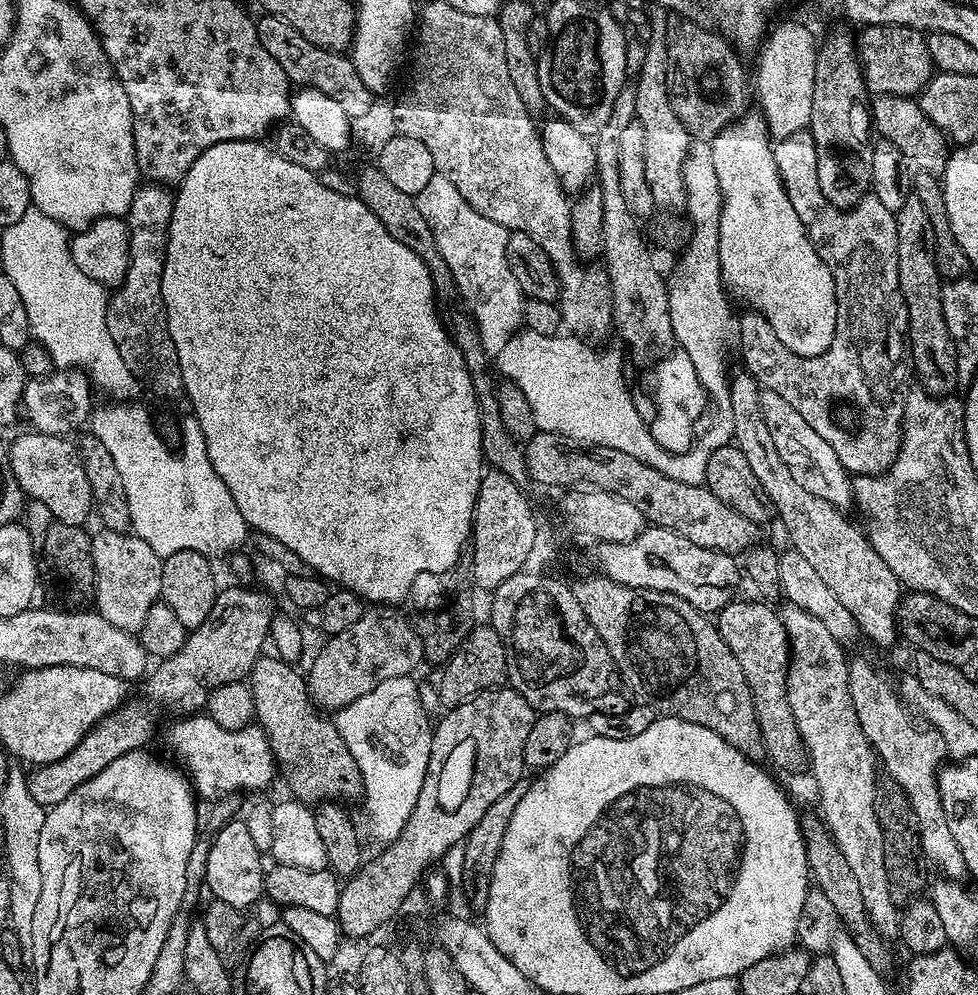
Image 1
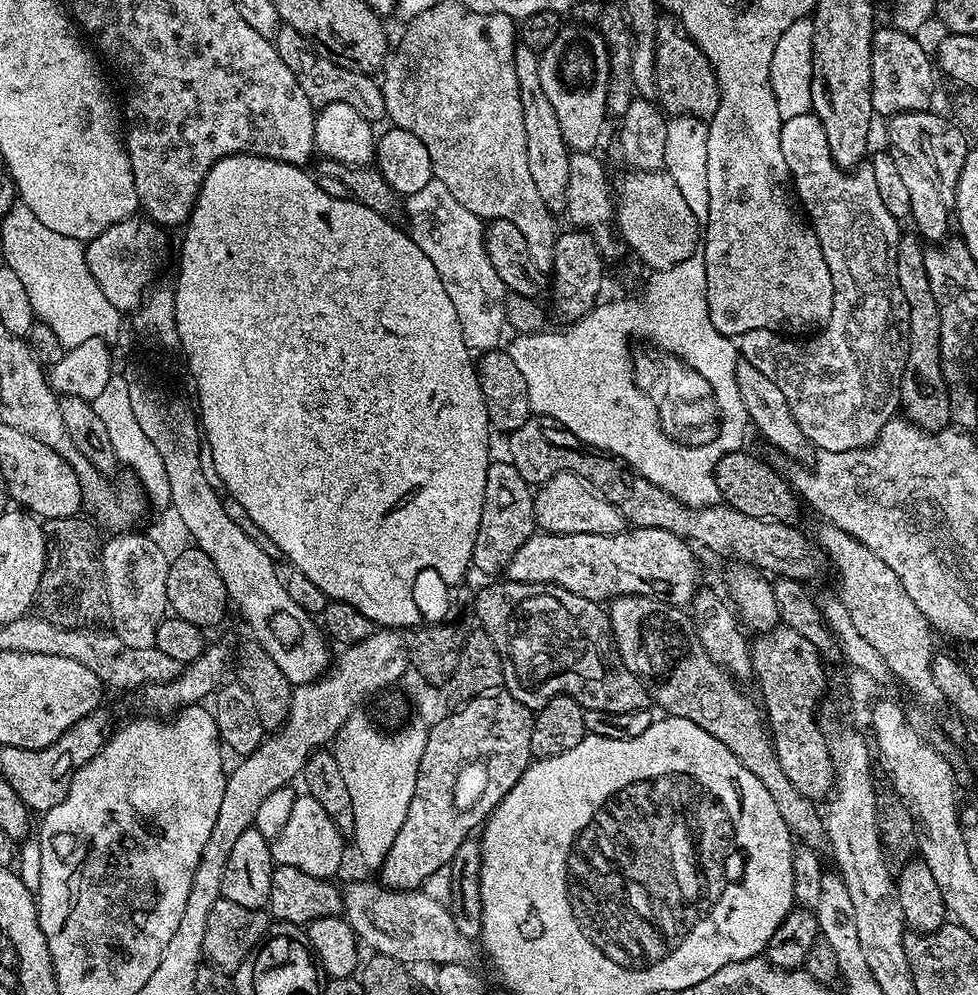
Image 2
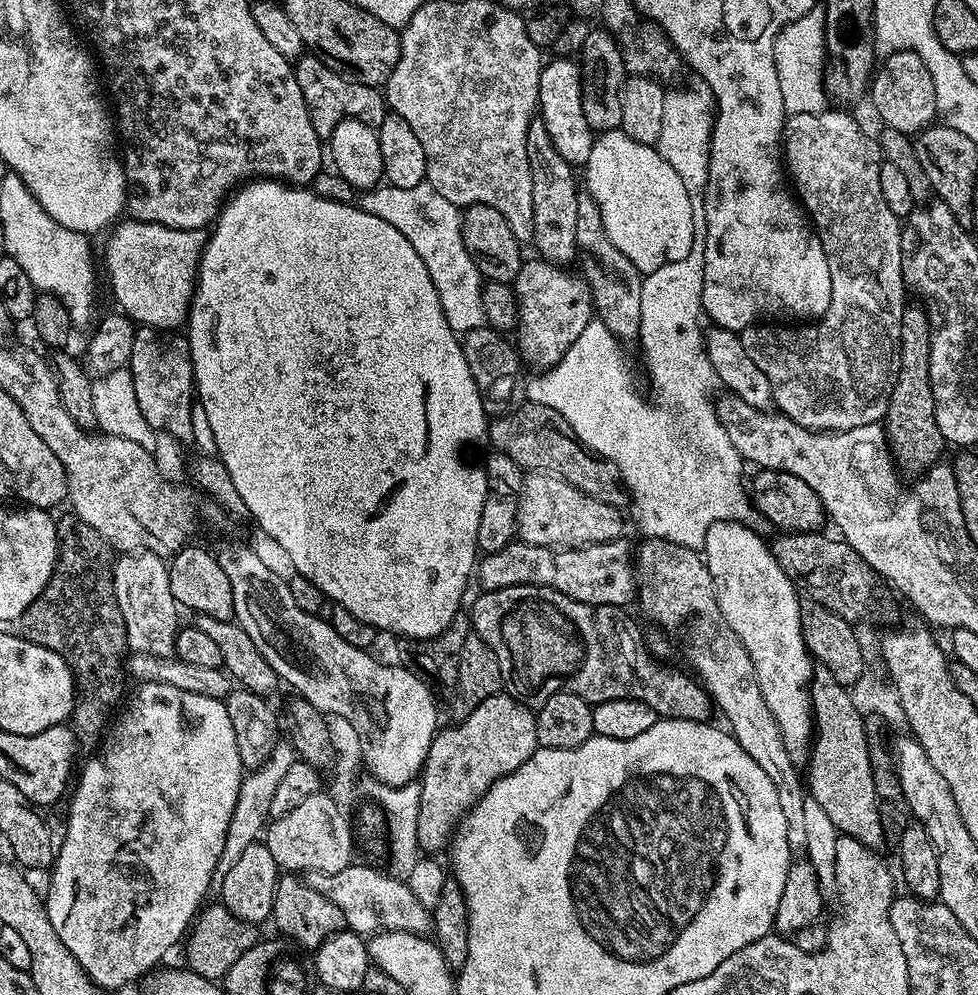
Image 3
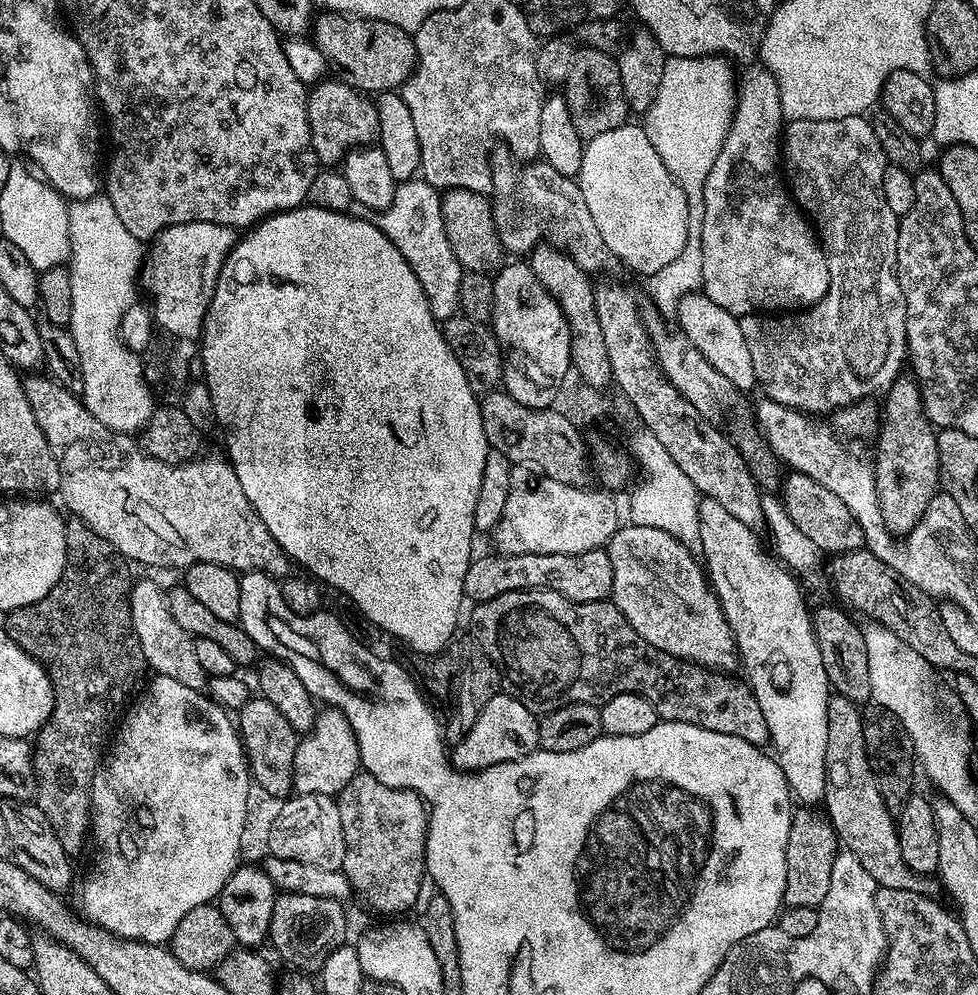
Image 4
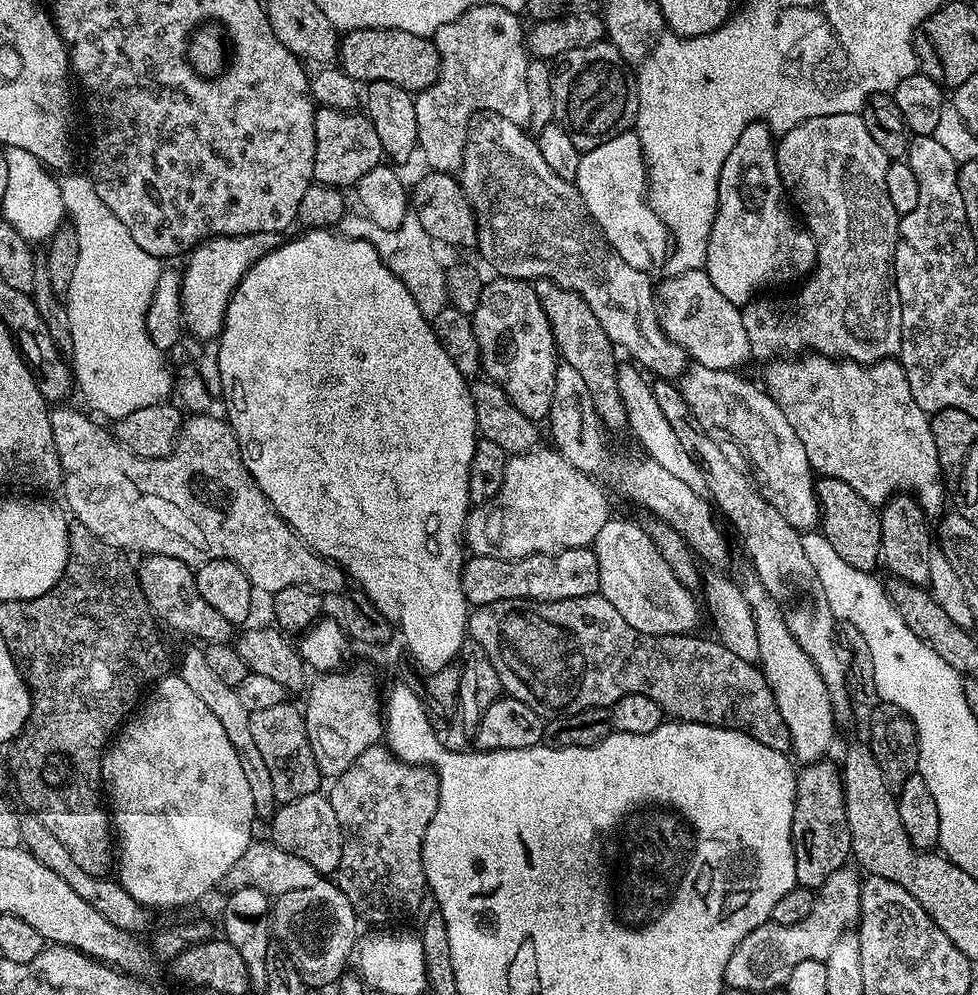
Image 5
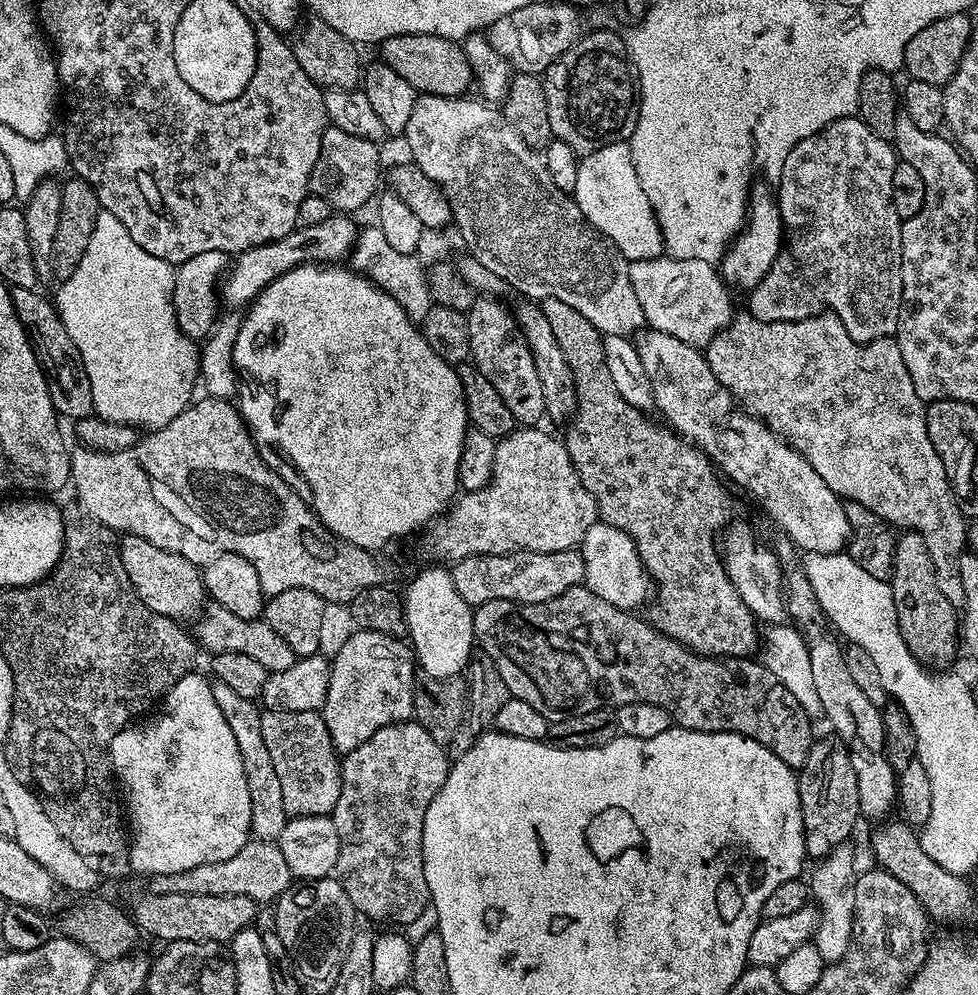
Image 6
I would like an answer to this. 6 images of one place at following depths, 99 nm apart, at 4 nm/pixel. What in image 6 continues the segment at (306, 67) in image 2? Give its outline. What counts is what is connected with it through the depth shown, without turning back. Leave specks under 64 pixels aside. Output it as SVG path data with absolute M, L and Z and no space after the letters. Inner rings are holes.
M335 126L325 128L322 146L318 150L318 162L314 162L314 170L308 179L311 195L326 198L329 206L340 214L353 214L363 204L371 205L377 195L376 187L382 184L380 147L375 140L346 134L346 130L338 130Z

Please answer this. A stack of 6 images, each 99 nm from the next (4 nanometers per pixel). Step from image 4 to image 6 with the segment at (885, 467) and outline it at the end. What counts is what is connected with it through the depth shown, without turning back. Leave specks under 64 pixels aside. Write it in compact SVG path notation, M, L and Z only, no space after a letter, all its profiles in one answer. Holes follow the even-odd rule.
M904 530L896 537L896 549L894 550L894 566L892 567L892 593L894 594L894 610L898 614L898 630L914 658L918 658L920 665L929 670L944 670L948 663L956 656L956 647L962 640L962 616L957 605L942 594L936 577L934 558L930 558L930 550L926 550L926 538L922 538L920 532Z

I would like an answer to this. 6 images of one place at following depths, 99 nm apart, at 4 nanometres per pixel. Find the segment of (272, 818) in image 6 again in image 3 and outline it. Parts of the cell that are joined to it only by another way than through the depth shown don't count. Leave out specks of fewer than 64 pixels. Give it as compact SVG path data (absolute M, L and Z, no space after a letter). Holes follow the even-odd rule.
M137 550L121 555L113 563L112 569L114 570L116 605L118 610L122 610L122 622L126 622L126 638L129 649L132 652L149 652L155 656L171 657L176 651L178 605L174 594L170 594L170 578L168 577L168 564L165 557L158 556L155 552Z

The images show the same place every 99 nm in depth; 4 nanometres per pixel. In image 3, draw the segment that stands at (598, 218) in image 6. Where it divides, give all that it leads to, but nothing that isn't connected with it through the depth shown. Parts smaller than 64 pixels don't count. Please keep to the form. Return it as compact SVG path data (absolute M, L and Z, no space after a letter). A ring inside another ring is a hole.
M620 128L603 132L591 148L584 171L587 193L594 198L599 207L607 237L643 275L652 273L659 266L681 261L693 248L696 229L693 226L689 191L686 190L685 183L674 170L674 166L662 158L657 147L630 138Z

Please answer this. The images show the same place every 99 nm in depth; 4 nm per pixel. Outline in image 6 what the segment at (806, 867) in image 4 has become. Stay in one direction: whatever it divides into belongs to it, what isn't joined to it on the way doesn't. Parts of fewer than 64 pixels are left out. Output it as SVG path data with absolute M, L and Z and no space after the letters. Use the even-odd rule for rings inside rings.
M827 734L815 741L806 758L806 762L798 770L798 794L802 806L802 822L804 823L804 851L809 857L823 858L833 852L840 844L847 844L853 838L856 819L861 819L860 799L858 798L858 778L854 774L854 766L848 757L848 745L835 734Z

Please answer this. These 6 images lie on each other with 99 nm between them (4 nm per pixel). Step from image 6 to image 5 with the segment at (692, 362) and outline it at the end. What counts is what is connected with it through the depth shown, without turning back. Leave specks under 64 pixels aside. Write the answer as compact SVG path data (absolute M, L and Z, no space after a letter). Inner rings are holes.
M693 363L685 368L683 375L679 377L680 396L690 410L692 420L707 436L717 442L729 440L740 451L739 459L750 469L756 487L764 495L766 502L770 502L770 506L774 506L774 510L778 510L778 514L782 514L782 518L790 522L790 526L798 530L815 529L820 522L820 504L816 501L816 480L810 462L806 458L806 450L794 426L790 426L778 402L774 402L759 383L751 384L750 381L736 375L740 374L732 370L710 370L710 366Z

